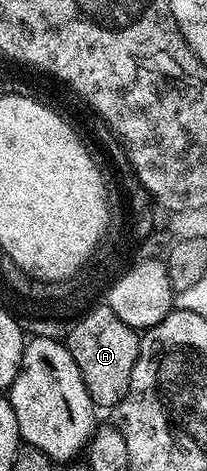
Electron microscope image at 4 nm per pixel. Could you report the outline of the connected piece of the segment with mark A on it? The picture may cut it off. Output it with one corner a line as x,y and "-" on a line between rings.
111,308
95,312
86,321
75,320
69,326
70,333
64,336
64,343
80,370
80,378
84,378
90,401
98,410
117,409
120,401
128,394
128,386
132,382
132,366
136,366
138,357
139,333
120,322

